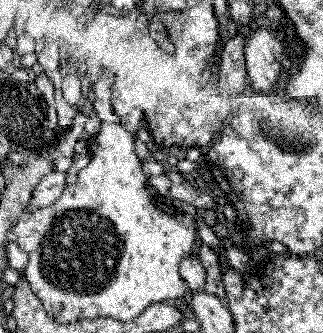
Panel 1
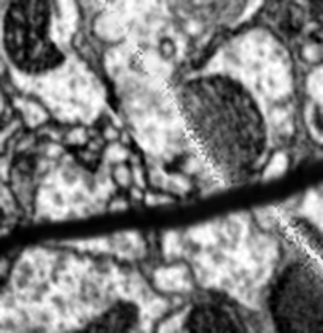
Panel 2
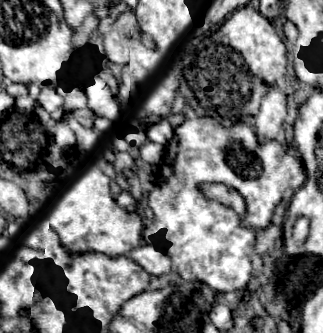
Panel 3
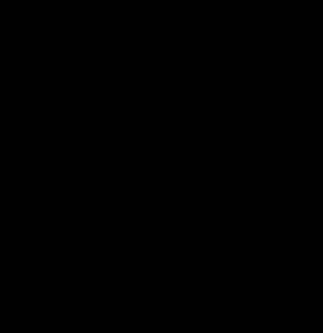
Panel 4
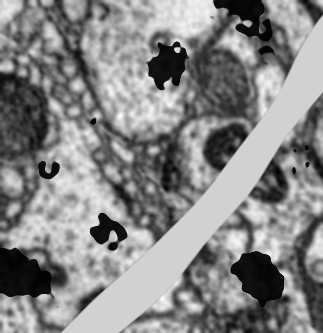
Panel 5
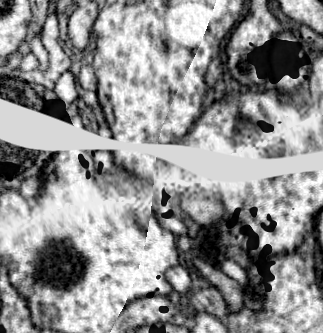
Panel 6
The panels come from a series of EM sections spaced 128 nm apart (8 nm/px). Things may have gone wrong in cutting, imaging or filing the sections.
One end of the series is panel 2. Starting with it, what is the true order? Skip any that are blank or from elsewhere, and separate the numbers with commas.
2, 3, 5, 6, 1

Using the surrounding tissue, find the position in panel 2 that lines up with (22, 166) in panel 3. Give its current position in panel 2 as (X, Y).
(31, 185)

